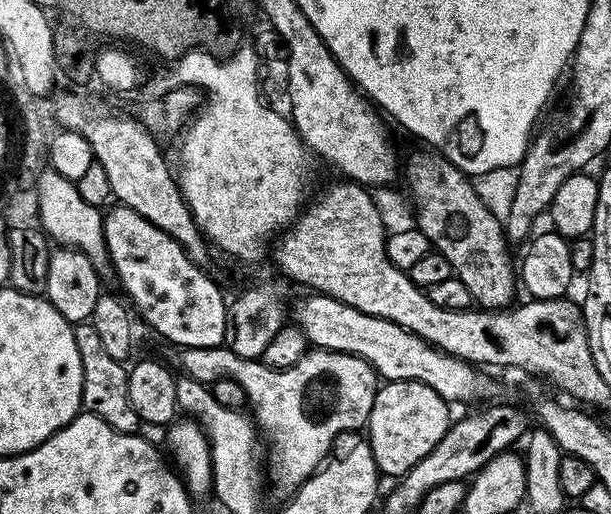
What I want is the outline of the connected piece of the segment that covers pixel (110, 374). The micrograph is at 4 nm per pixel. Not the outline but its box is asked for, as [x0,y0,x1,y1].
[74,323,141,434]

